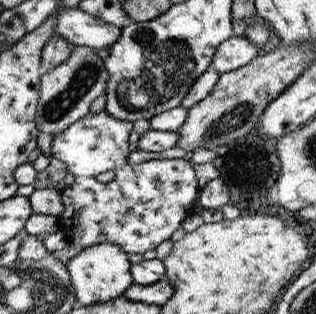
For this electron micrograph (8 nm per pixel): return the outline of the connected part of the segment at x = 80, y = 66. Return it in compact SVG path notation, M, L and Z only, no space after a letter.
M75 46L71 56L63 64L41 74L35 119L41 132L53 136L63 132L70 124L89 114L92 102L101 94L105 94L109 74L97 51L88 46Z

